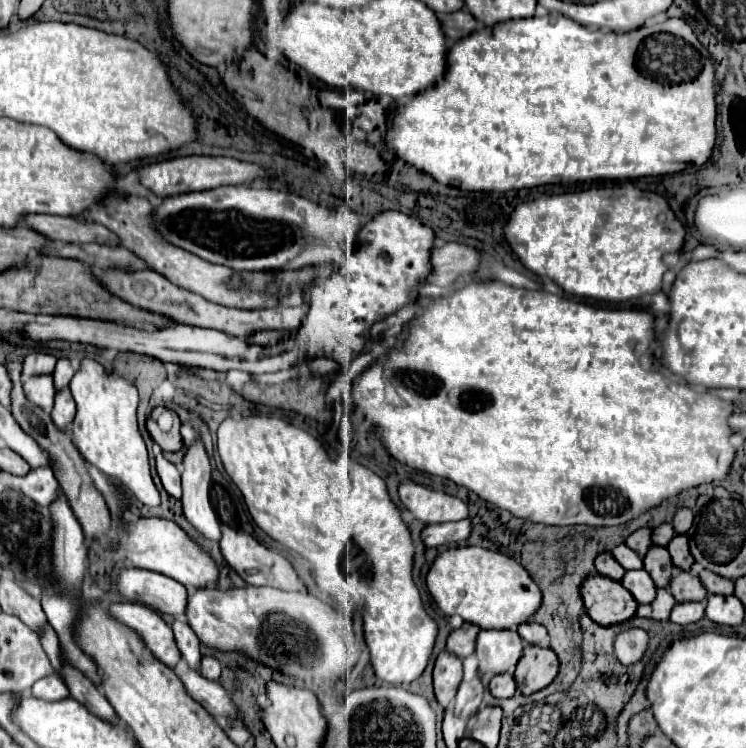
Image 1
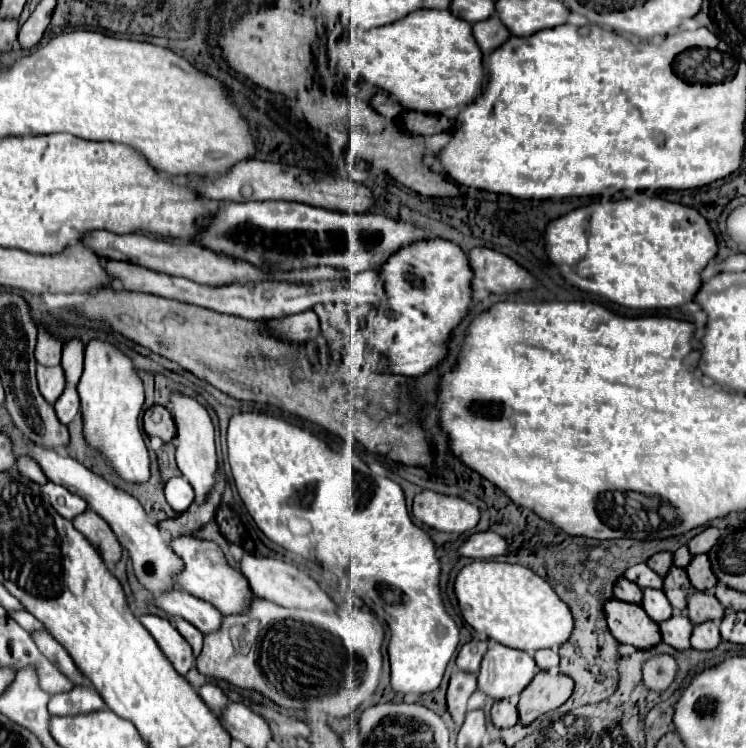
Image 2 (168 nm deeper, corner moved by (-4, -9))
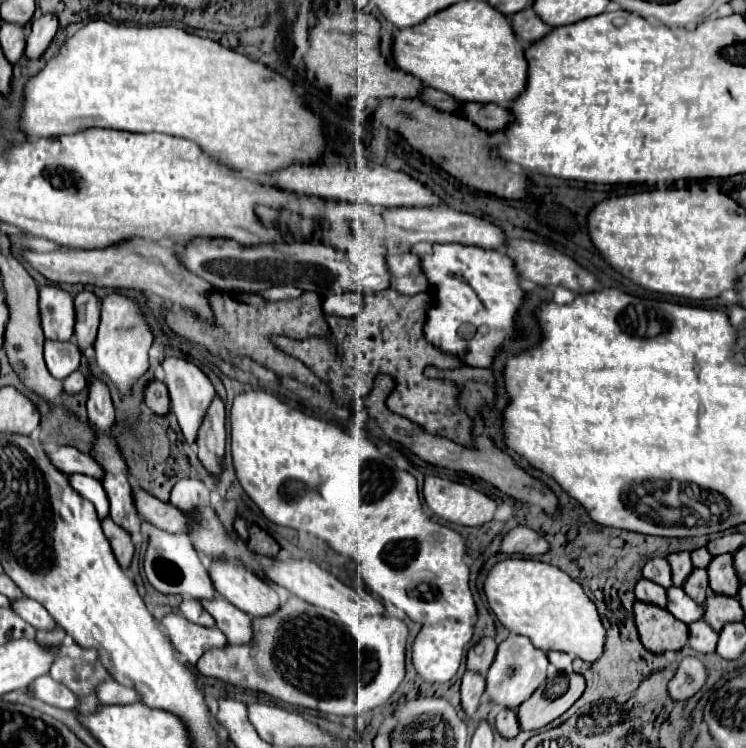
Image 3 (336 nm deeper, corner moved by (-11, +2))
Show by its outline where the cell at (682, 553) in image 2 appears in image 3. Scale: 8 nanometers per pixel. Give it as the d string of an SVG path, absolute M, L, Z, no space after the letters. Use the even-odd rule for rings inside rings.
M700 547L700 549L692 551L692 563L694 563L694 567L704 567L706 569L710 565L710 561L712 561L712 555L708 553L708 549Z

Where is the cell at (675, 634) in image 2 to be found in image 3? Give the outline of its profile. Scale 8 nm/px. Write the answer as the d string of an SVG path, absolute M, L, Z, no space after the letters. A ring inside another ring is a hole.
M696 621L690 627L690 639L688 645L698 651L698 653L714 653L716 651L716 643L718 643L718 633L712 631L712 627L706 621Z

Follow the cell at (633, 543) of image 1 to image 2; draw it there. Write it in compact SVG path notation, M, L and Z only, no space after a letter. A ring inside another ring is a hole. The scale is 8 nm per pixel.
M657 552L657 554L653 554L645 564L647 564L651 570L655 570L659 576L665 576L665 572L669 570L669 566L673 564L673 554L671 554L671 552Z

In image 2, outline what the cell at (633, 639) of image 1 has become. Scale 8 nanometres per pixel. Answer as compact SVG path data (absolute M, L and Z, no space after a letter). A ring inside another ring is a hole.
M659 654L659 656L645 660L641 666L641 672L643 672L643 684L649 690L661 692L673 682L673 678L677 674L677 662L673 656Z

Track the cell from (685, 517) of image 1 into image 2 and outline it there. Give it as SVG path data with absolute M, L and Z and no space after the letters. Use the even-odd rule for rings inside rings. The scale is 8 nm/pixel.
M713 526L705 528L703 532L699 532L697 536L693 536L693 538L689 540L689 544L687 544L689 552L691 552L691 554L703 554L703 552L709 552L709 548L717 542L719 534L721 534L721 532L719 532L717 528L713 528Z

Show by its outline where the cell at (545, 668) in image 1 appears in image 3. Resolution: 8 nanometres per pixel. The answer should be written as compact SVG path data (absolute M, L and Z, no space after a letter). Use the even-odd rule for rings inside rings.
M572 673L568 677L568 691L558 697L558 699L546 699L544 689L536 689L536 693L524 701L524 705L520 705L518 709L518 723L524 731L534 731L534 729L542 729L548 723L552 723L554 719L558 719L562 713L566 713L584 693L586 683L584 677L580 677L578 673Z

